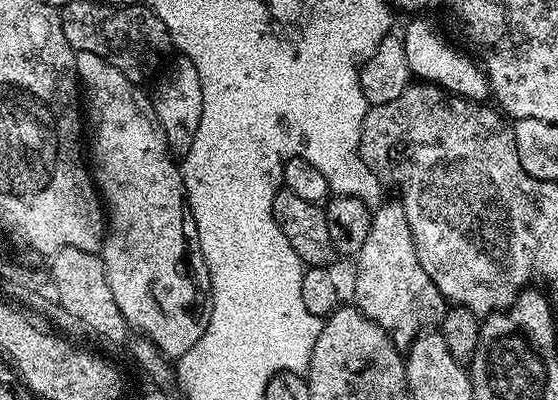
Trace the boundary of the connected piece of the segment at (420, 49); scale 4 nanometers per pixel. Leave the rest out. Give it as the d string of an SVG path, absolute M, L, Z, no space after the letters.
M412 18L408 29L402 32L406 62L417 81L437 84L454 96L465 96L468 100L484 102L489 99L488 80L484 70L470 56L463 56L434 25L424 18Z

